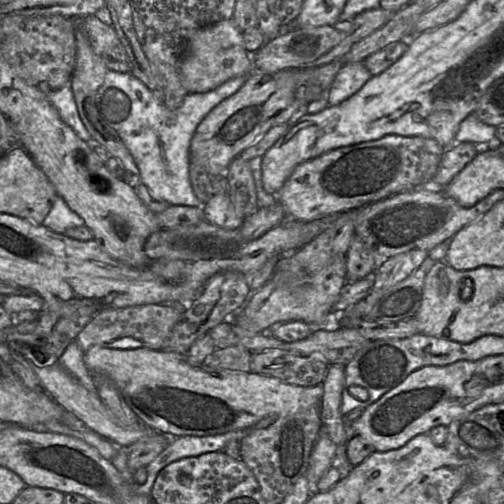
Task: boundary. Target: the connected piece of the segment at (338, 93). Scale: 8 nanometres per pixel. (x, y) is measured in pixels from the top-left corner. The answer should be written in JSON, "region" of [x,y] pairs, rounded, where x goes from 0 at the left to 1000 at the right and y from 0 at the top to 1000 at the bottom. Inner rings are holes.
{"region":[[[720,121],[681,127],[651,177],[651,204],[667,210],[685,200],[738,153]]]}

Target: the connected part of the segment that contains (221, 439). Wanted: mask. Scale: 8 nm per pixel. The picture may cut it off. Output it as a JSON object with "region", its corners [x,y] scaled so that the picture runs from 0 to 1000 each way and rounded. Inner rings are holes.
{"region":[[[462,855],[431,863],[371,863],[339,869],[331,887],[290,925],[290,954],[284,960],[260,958],[260,972],[270,980],[300,982],[300,972],[313,938],[333,921],[367,907],[442,895],[456,875],[470,873],[474,877],[490,857]]]}

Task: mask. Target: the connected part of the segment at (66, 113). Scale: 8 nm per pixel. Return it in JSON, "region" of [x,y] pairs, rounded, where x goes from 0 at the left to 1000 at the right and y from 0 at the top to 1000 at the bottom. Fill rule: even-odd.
{"region":[[[141,159],[121,177],[109,181],[101,179],[93,163],[81,163],[75,175],[91,187],[95,198],[111,214],[121,238],[141,252],[159,276],[171,282],[183,276],[157,230]]]}

